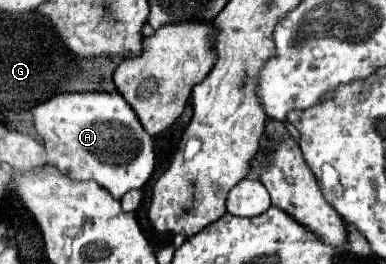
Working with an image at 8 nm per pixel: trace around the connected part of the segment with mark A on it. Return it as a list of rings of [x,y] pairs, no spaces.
[[[83,91],[83,93],[57,93],[51,99],[35,105],[31,109],[33,123],[39,137],[47,149],[47,163],[59,169],[73,181],[97,181],[103,189],[107,189],[115,199],[121,199],[129,189],[141,189],[153,173],[155,153],[153,139],[143,131],[139,119],[133,115],[135,111],[127,105],[127,101],[117,93],[107,91]]]

